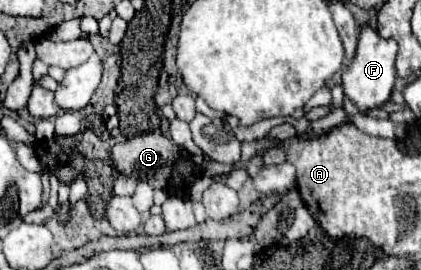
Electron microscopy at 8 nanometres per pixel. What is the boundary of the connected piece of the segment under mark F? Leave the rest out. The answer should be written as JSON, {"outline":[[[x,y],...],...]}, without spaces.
{"outline":[[[362,26],[360,36],[358,36],[358,46],[356,54],[350,62],[350,66],[342,72],[342,88],[344,94],[358,106],[360,112],[366,112],[370,108],[380,108],[388,98],[394,88],[394,78],[396,78],[396,68],[394,68],[394,58],[396,58],[398,44],[392,38],[382,38],[376,28],[372,26]]]}

